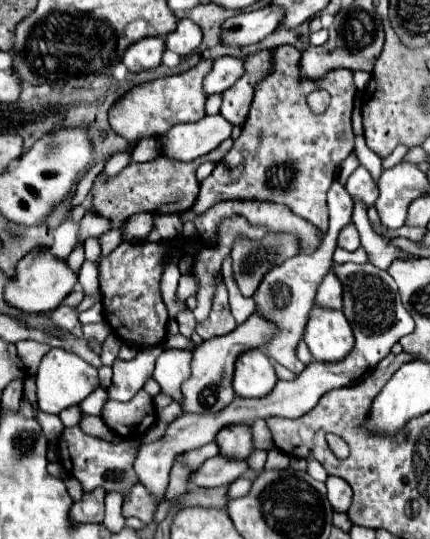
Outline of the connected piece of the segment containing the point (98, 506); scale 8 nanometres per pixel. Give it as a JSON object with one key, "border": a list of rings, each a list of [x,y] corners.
{"border":[[[94,489],[90,493],[84,493],[80,501],[72,505],[72,519],[76,523],[100,523],[104,519],[104,489]]]}

